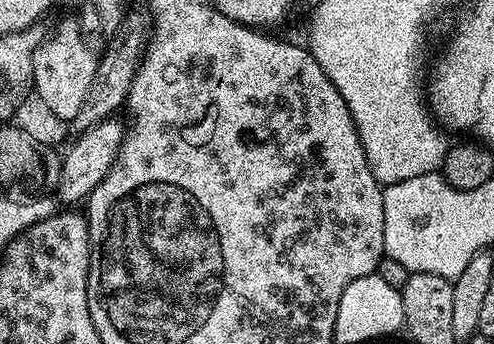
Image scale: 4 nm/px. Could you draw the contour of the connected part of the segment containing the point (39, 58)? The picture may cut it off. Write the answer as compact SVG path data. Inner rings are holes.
M77 17L66 18L54 31L43 37L36 48L32 60L33 93L66 124L73 123L76 112L84 104L84 96L88 96L88 88L92 85L92 78L96 76L99 55L90 51L91 43L87 35L78 26Z

